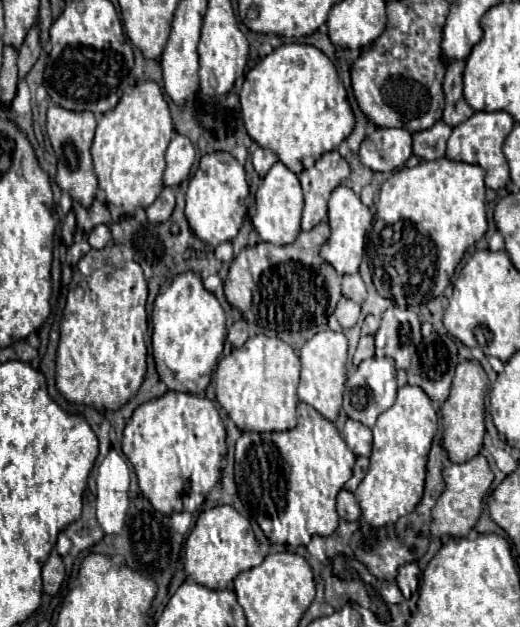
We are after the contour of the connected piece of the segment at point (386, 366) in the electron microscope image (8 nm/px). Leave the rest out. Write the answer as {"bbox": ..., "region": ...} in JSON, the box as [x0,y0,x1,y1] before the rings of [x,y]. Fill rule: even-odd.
{"bbox":[344,358,396,426],"region":[[[370,358],[364,360],[356,372],[346,380],[344,410],[348,418],[358,420],[366,426],[374,426],[376,418],[396,402],[396,368],[390,358]]]}

